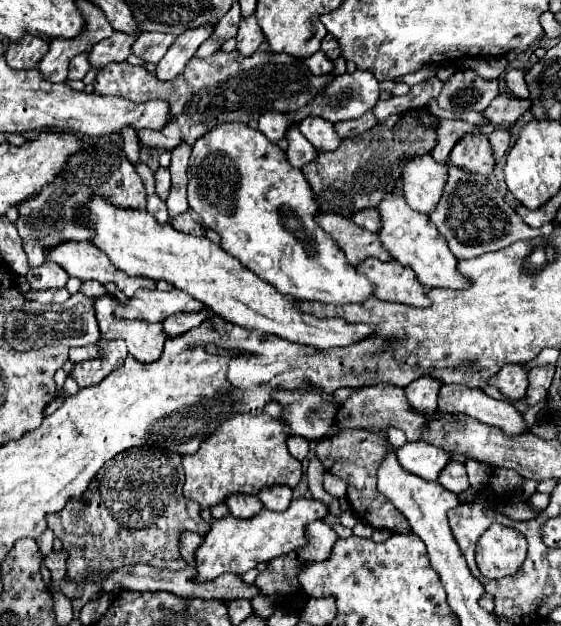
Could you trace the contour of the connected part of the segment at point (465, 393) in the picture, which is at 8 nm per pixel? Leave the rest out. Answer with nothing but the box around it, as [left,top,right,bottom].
[438,385,528,437]

